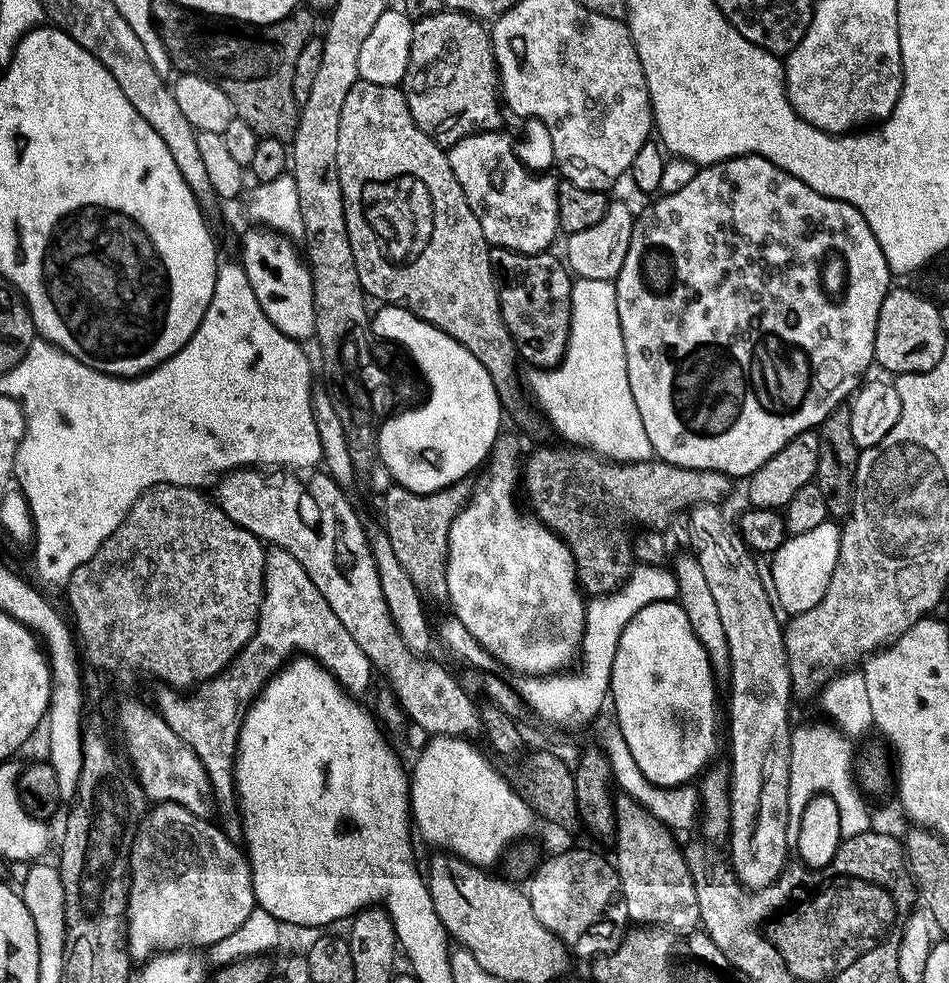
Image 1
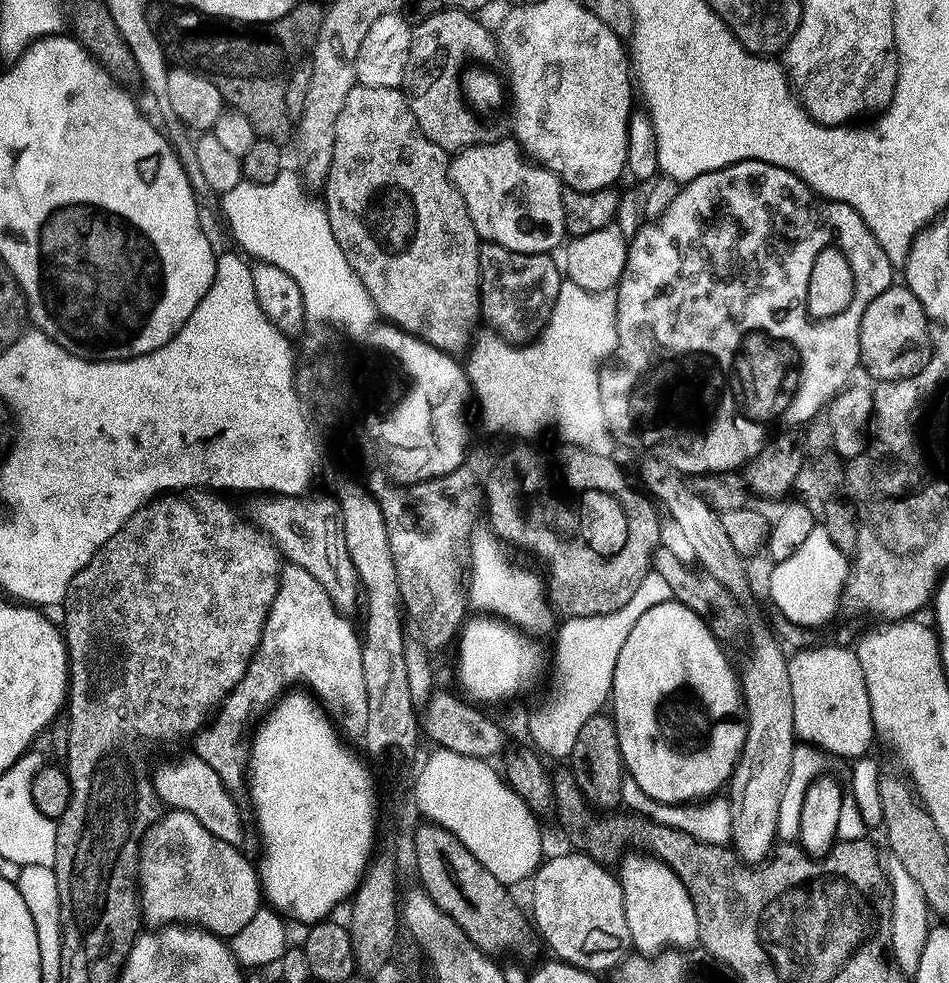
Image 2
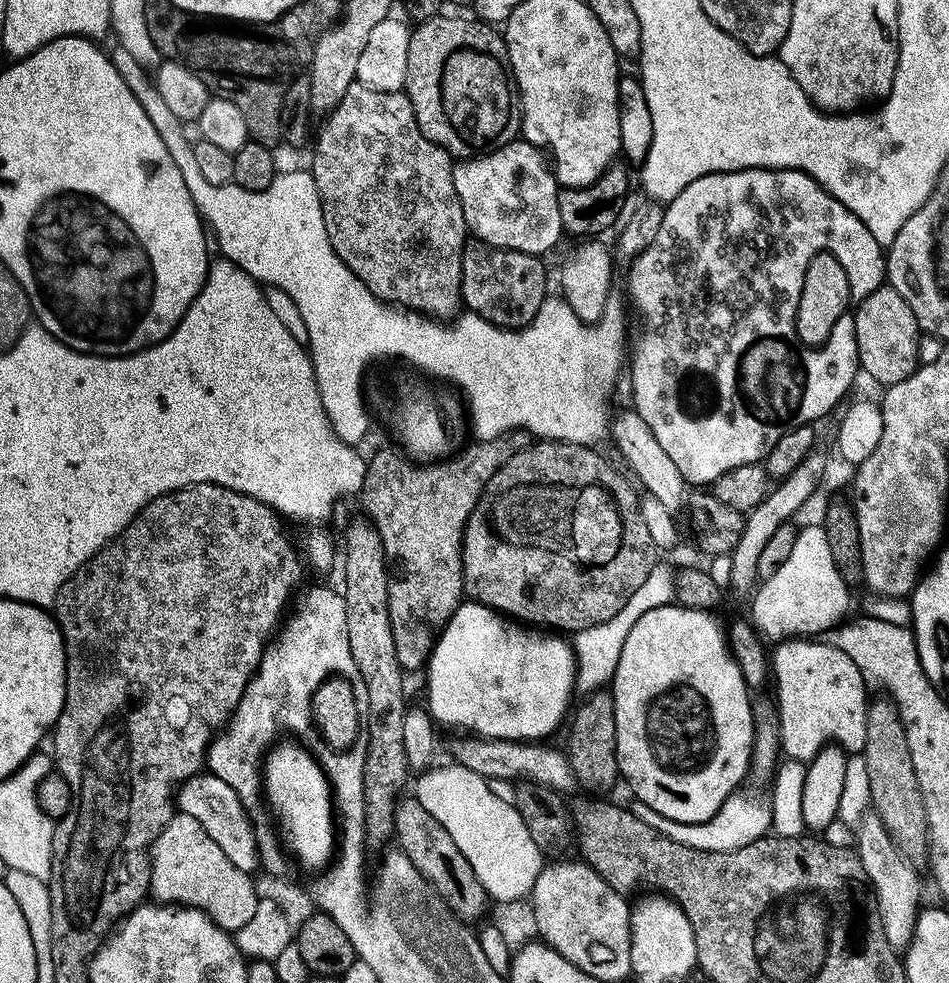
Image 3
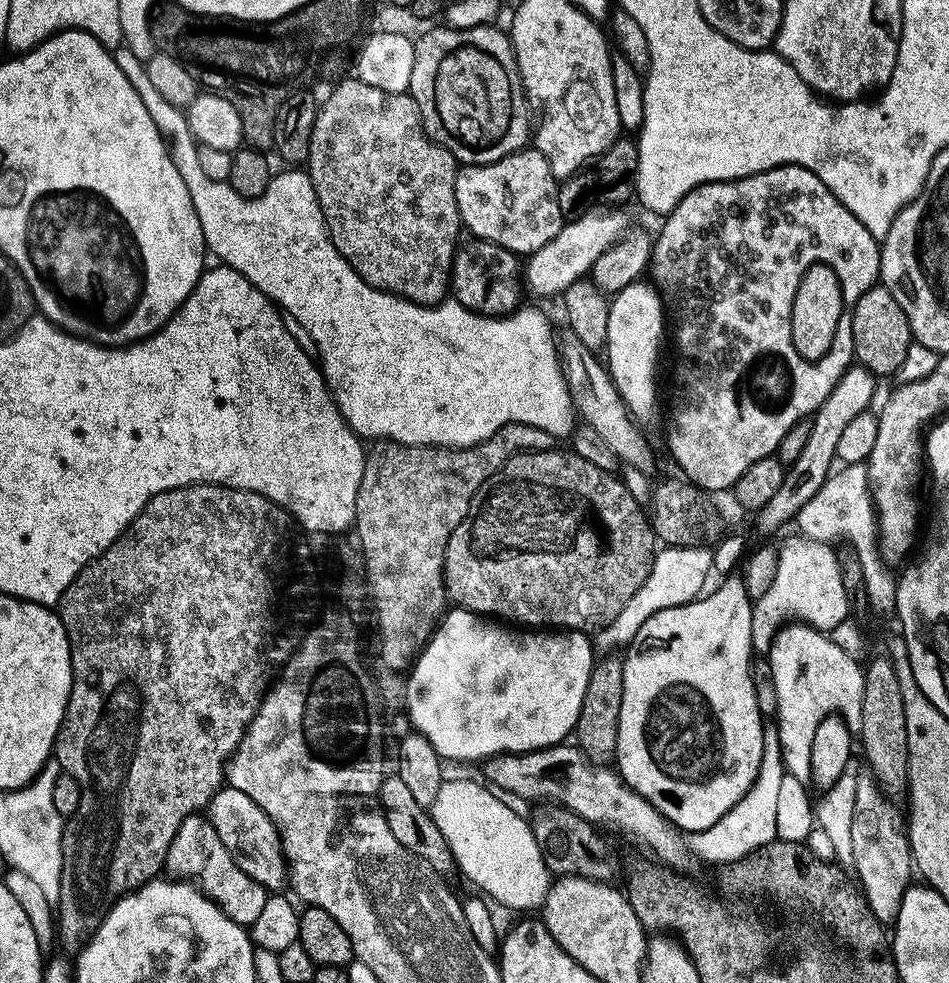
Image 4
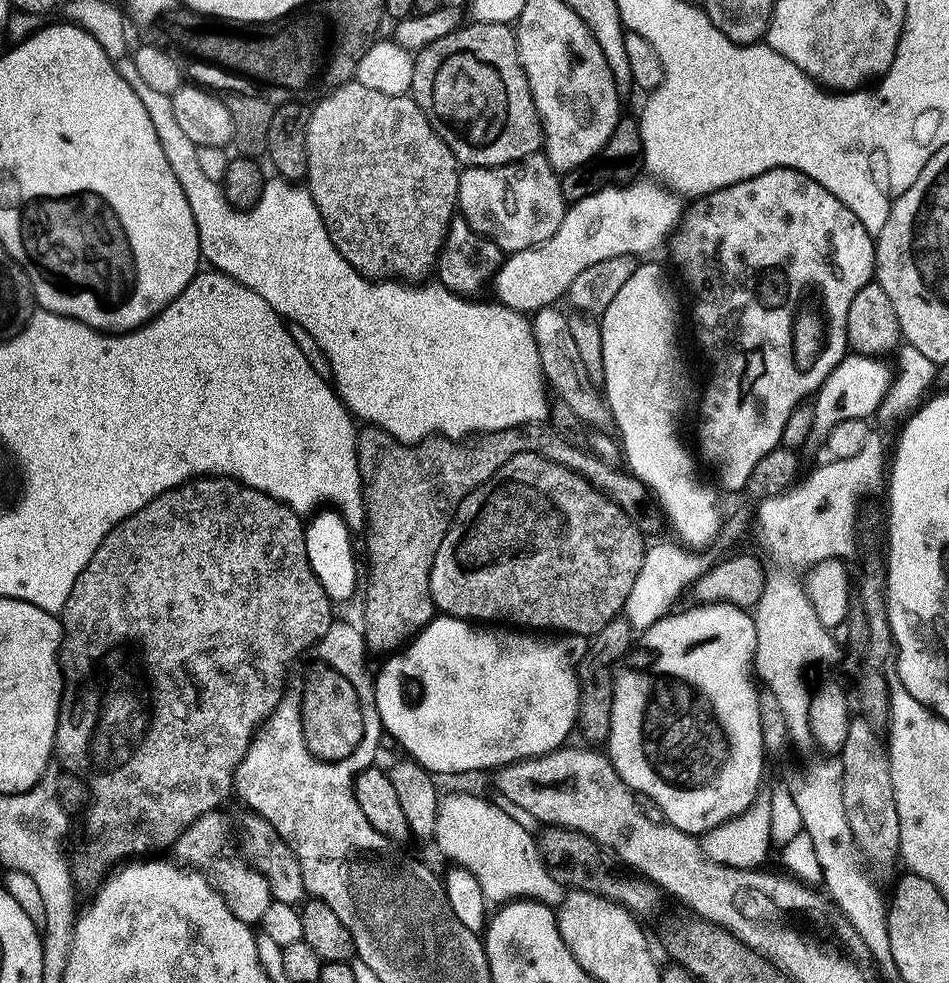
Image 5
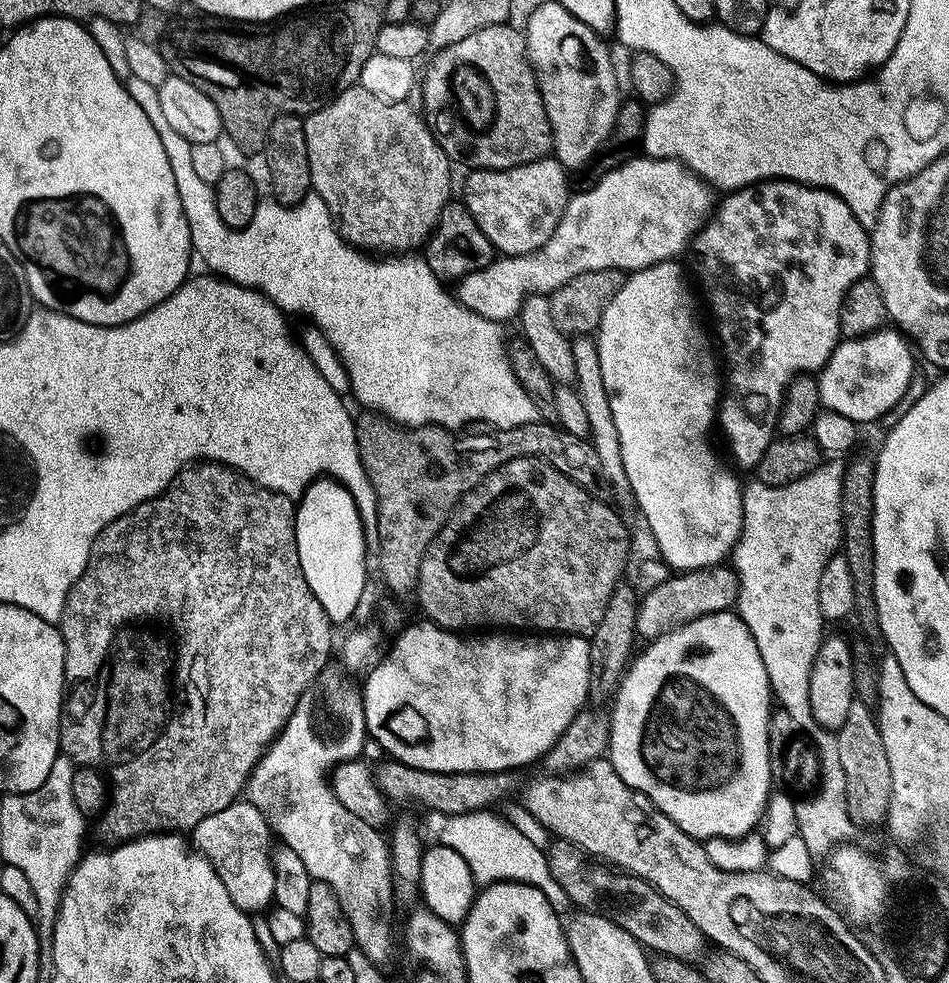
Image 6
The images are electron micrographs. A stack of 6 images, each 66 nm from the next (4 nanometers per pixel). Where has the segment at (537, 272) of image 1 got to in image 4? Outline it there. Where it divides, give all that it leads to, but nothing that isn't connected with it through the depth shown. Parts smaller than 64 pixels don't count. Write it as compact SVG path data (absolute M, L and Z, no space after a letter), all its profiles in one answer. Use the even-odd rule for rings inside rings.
M473 235L461 239L452 259L450 292L453 299L464 308L482 316L511 315L521 303L516 280L518 284L522 264L516 260L519 260L517 253L500 248L488 240L479 240Z

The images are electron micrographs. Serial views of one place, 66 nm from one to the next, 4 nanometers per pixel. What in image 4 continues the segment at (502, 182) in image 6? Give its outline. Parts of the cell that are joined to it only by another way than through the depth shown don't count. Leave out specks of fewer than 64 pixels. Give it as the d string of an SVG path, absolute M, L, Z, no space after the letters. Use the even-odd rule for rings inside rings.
M525 146L498 162L457 167L454 198L458 202L460 223L471 235L517 254L531 254L546 246L546 242L553 240L566 223L558 206L557 177L550 170L550 162L546 162L546 158L534 146Z

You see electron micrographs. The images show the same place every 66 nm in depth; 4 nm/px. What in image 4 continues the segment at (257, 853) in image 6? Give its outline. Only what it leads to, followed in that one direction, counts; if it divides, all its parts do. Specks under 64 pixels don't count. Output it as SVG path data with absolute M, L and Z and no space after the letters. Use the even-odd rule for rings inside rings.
M197 814L184 819L182 826L178 826L178 834L174 834L174 842L170 842L164 863L167 871L172 871L169 873L173 877L194 878L200 891L239 924L251 926L254 918L262 914L262 906L266 906L268 901L269 893L265 887L248 878L235 865L234 858L223 846L207 815Z

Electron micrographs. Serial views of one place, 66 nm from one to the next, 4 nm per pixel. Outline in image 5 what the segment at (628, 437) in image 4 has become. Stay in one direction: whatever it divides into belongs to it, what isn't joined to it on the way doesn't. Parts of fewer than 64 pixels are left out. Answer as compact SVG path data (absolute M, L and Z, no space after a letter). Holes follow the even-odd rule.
M555 307L541 308L530 316L534 342L538 346L538 358L547 387L557 397L564 399L570 410L574 410L577 418L589 429L607 429L612 424L612 414L604 403L604 397L598 391L597 384L586 374L586 366L578 354L578 345L570 334L568 316L556 311Z

